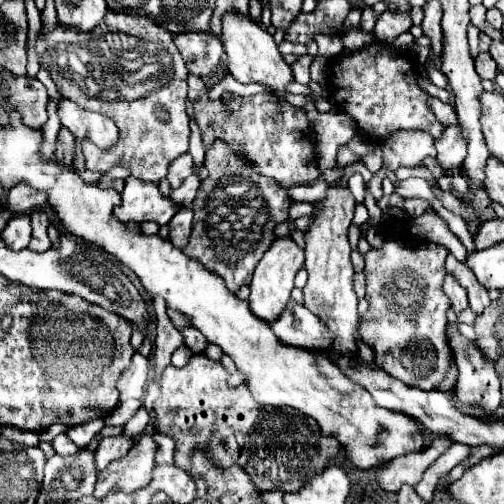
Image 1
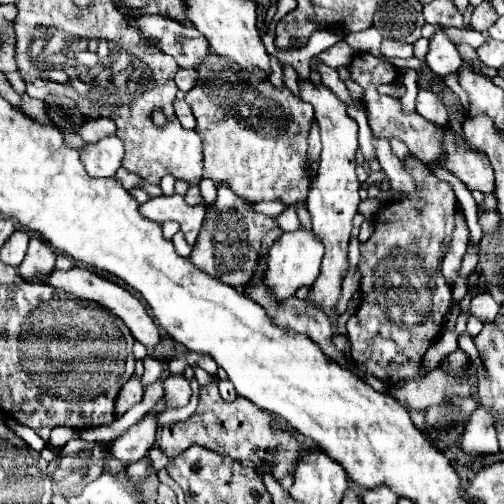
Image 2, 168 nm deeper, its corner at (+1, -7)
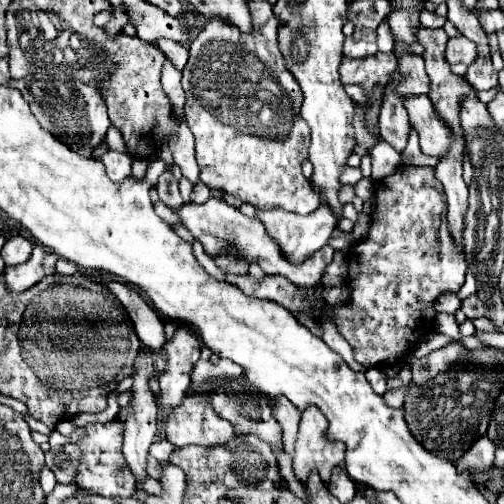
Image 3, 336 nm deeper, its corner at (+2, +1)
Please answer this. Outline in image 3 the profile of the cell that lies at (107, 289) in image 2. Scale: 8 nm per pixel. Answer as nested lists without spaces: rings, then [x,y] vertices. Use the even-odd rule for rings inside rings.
[[[99,274],[91,276],[93,280],[99,280],[105,284],[123,304],[123,308],[129,314],[129,320],[139,336],[139,340],[149,348],[149,350],[159,350],[165,344],[165,332],[163,332],[163,318],[127,284],[105,280]]]

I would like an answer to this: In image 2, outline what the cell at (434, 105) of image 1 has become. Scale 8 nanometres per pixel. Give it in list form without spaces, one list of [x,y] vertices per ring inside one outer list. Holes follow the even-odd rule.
[[[420,88],[418,98],[416,98],[416,112],[420,116],[424,116],[426,120],[438,124],[438,126],[446,126],[448,124],[448,112],[446,106],[442,104],[440,96],[432,90]]]

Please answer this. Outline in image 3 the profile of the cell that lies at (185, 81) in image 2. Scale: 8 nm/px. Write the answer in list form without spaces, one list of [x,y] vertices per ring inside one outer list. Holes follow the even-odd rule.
[[[161,40],[157,42],[157,46],[167,54],[167,58],[173,62],[173,66],[181,72],[189,60],[189,50],[181,44],[175,44],[173,40]]]

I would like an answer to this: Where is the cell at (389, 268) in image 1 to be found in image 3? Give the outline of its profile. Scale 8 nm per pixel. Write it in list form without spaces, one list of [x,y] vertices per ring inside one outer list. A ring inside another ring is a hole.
[[[399,166],[395,174],[383,180],[383,192],[377,192],[377,208],[373,212],[371,230],[365,240],[359,240],[351,248],[349,254],[351,300],[343,306],[335,306],[331,312],[331,318],[335,320],[341,336],[351,344],[355,360],[365,368],[409,358],[435,318],[433,306],[437,298],[443,292],[457,292],[463,286],[468,264],[463,250],[455,248],[449,236],[445,212],[447,202],[443,196],[443,184],[439,184],[435,178],[433,168]]]

